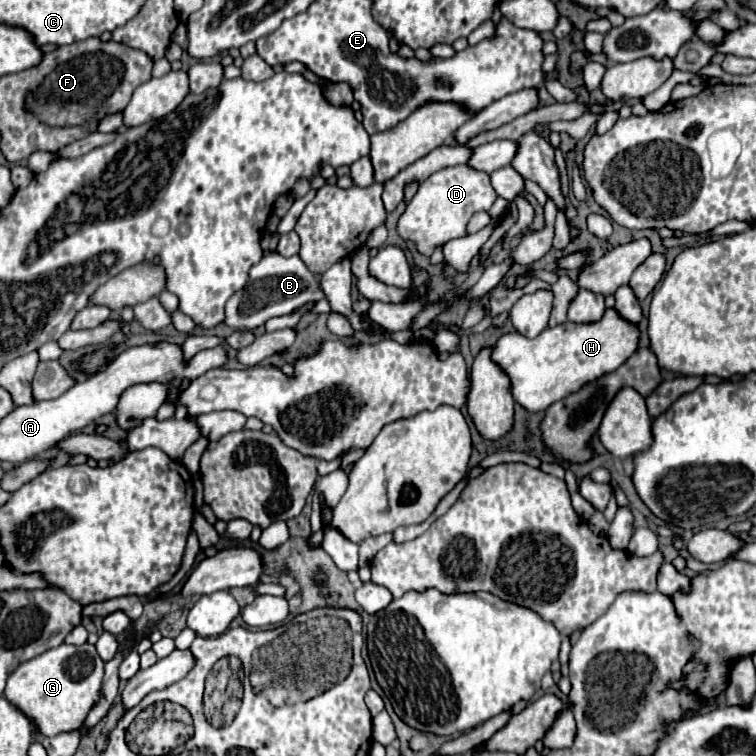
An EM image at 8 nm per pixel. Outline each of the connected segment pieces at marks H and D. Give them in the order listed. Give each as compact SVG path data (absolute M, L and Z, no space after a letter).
M607 308L597 324L565 322L555 328L545 328L535 338L521 336L519 332L505 334L493 348L493 360L511 378L515 400L529 412L539 412L577 392L577 388L583 388L589 380L597 380L597 376L617 370L637 350L639 336L637 324L621 320L615 308Z
M469 166L443 168L421 184L419 192L413 196L413 200L407 204L407 210L399 218L397 232L405 240L413 240L423 254L431 256L435 246L443 246L451 238L465 236L469 218L475 212L489 210L495 200L497 192L493 192L493 186L489 184L489 174L477 172Z

